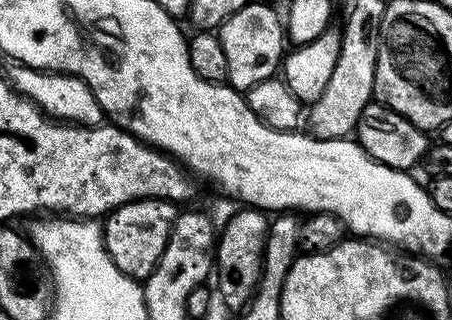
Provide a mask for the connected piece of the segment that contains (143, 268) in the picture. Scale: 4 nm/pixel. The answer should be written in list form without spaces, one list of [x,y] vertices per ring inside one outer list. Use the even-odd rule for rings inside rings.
[[[141,198],[139,202],[129,202],[111,210],[104,222],[104,245],[106,251],[112,256],[116,268],[120,268],[120,272],[131,276],[151,274],[157,268],[164,248],[170,243],[175,217],[175,203],[165,202],[163,198]]]

